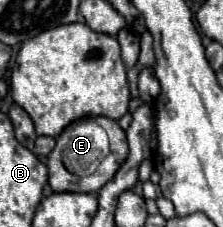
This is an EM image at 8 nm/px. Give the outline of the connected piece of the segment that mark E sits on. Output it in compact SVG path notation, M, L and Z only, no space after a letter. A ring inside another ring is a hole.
M90 117L90 119L75 121L73 125L66 127L58 138L53 151L47 157L49 185L55 193L63 193L63 191L97 193L117 173L117 169L121 167L121 163L127 159L127 153L129 153L125 131L117 125L117 121L107 119L107 117ZM107 135L109 135L109 141L107 141ZM85 175L89 175L89 177L85 177Z

